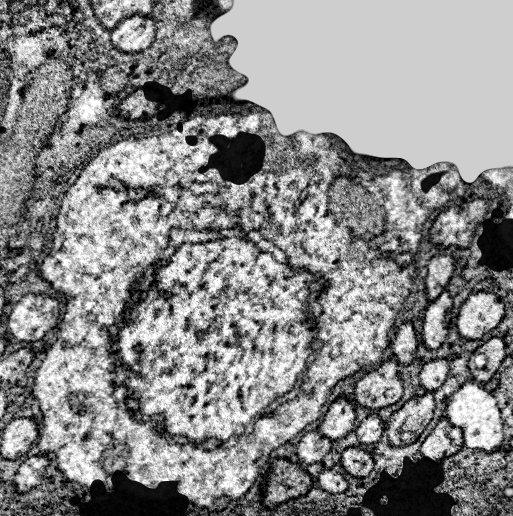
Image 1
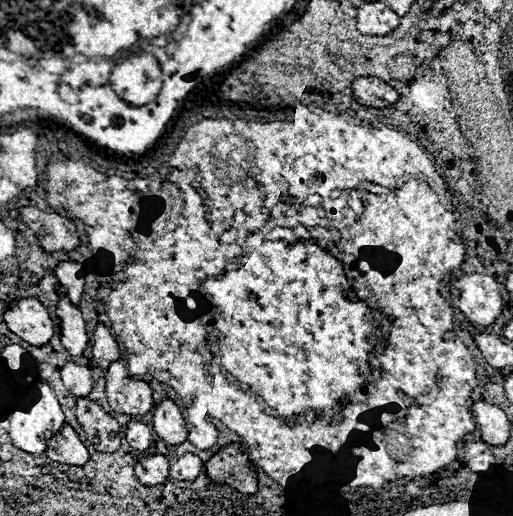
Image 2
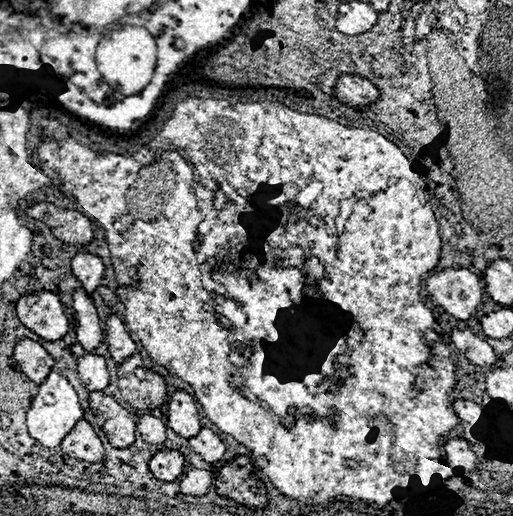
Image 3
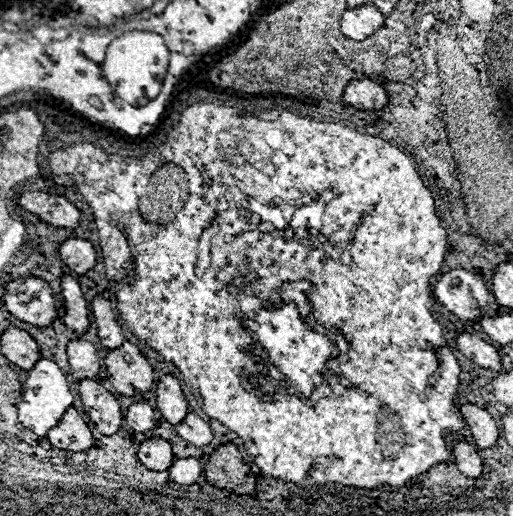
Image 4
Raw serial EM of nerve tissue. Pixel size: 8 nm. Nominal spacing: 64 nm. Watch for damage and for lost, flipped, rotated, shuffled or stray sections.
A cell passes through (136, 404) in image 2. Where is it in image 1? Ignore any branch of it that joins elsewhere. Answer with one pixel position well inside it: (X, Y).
(377, 390)

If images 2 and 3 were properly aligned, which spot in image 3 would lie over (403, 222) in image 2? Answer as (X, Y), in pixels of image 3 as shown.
(388, 223)

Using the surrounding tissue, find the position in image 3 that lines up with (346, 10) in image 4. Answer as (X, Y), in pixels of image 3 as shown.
(334, 1)

